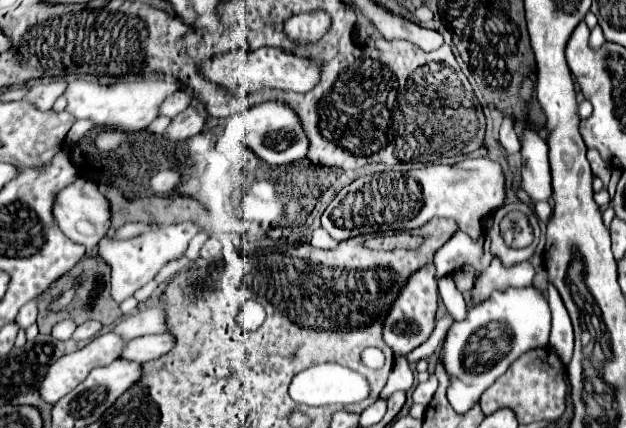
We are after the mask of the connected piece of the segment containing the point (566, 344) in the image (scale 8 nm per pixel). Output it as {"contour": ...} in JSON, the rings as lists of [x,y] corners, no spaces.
{"contour":[[[548,285],[548,303],[552,311],[552,333],[550,333],[550,345],[552,349],[558,349],[560,359],[564,365],[568,365],[572,357],[572,347],[574,347],[574,335],[572,335],[572,323],[568,317],[568,311],[556,293],[552,285]]]}

